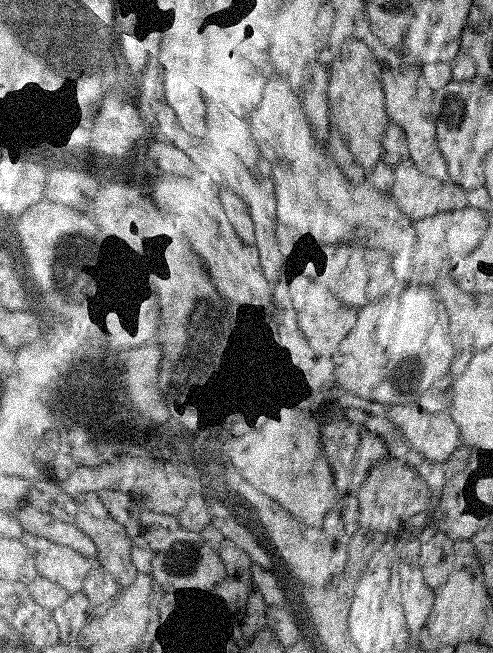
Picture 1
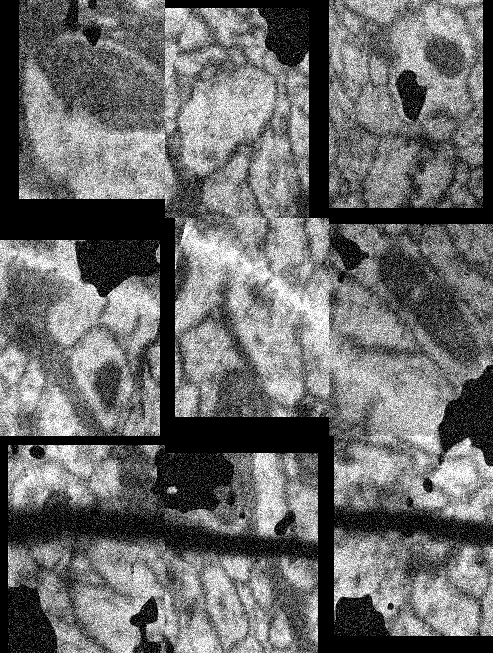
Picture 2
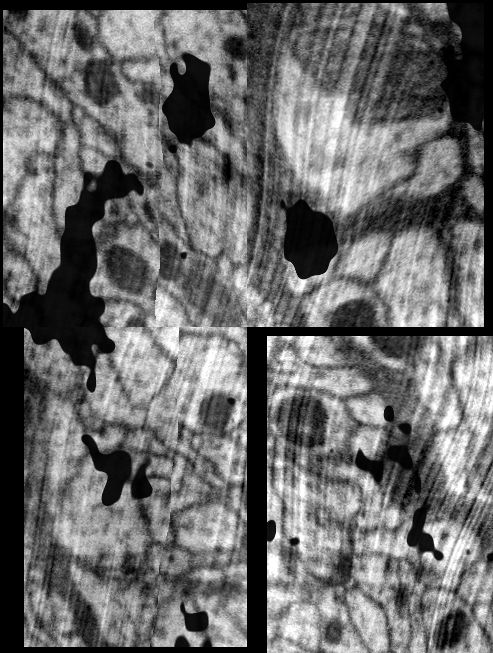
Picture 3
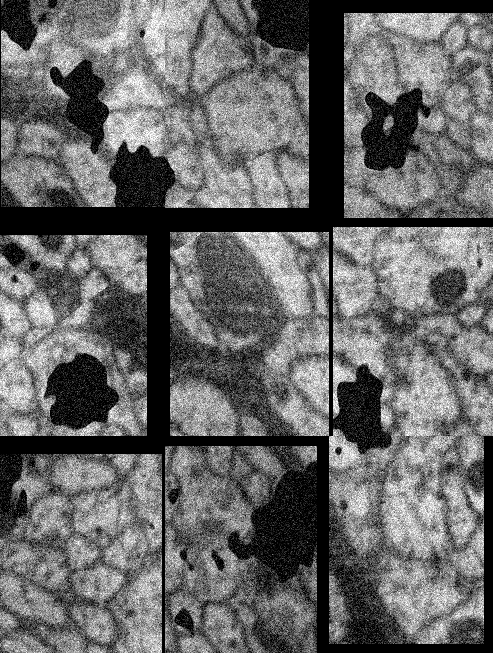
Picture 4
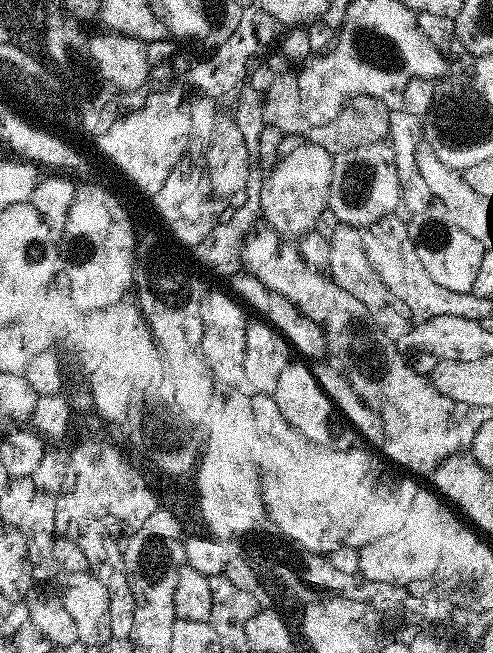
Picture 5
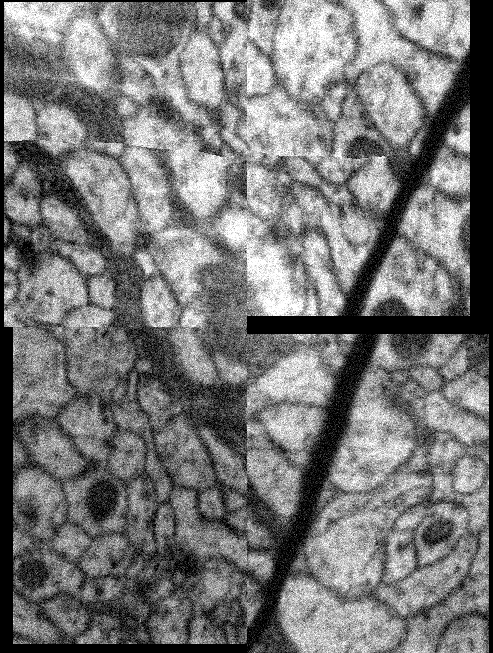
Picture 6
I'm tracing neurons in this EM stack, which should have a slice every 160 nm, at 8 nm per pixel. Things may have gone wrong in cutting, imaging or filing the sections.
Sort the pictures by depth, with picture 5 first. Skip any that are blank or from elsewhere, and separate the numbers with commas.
5, 2, 3, 1, 4, 6

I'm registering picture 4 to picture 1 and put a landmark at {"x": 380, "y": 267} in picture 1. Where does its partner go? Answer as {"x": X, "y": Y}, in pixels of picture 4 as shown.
{"x": 421, "y": 176}

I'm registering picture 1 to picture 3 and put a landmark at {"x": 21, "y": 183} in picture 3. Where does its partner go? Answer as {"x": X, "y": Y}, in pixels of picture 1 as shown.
{"x": 220, "y": 115}

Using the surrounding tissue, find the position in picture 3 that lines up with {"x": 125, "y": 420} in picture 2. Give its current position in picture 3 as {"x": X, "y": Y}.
{"x": 423, "y": 357}

